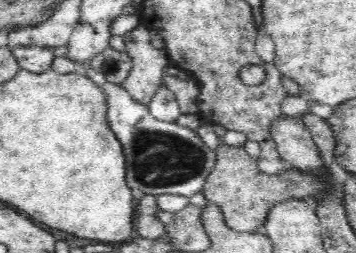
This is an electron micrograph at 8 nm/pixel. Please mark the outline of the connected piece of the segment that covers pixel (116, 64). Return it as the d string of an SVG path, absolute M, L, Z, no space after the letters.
M112 35L107 49L89 61L89 66L104 74L107 82L122 84L133 71L133 62L126 49L124 36Z

